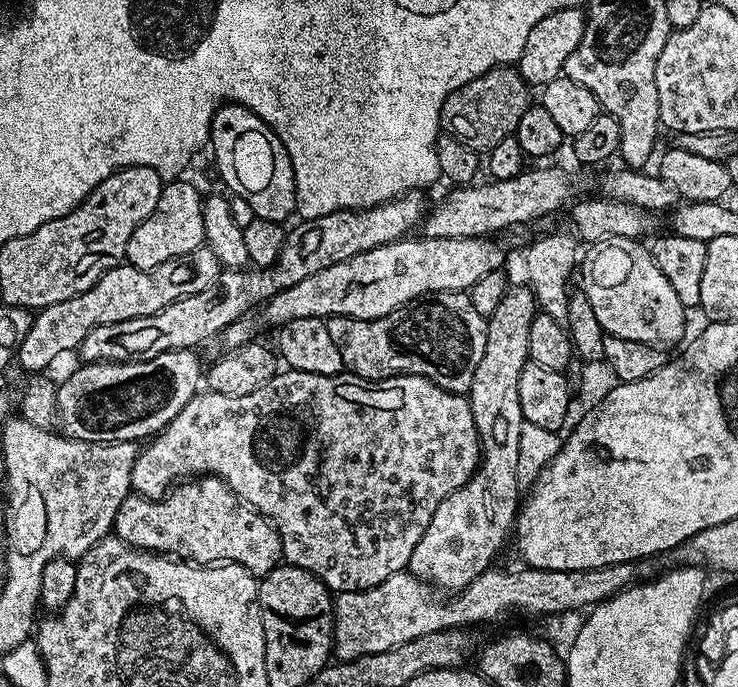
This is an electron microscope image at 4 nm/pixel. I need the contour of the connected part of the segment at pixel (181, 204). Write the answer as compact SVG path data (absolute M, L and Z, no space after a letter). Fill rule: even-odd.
M177 178L165 183L162 194L158 198L158 206L150 213L150 218L130 234L130 242L126 242L125 261L138 270L149 272L162 262L170 262L170 258L178 258L182 254L190 254L190 250L201 247L205 243L202 210L204 196L190 181Z

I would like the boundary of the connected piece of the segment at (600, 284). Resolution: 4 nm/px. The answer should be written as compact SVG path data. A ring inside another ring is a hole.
M617 236L589 245L583 253L578 268L578 276L581 276L584 286L582 294L590 302L590 306L594 310L594 318L598 318L605 334L647 344L669 346L668 344L678 343L677 345L679 345L685 339L686 309L682 306L682 302L678 302L678 294L674 294L674 290L670 286L670 282L666 282L662 270L658 270L651 251L642 245L643 243L637 240Z

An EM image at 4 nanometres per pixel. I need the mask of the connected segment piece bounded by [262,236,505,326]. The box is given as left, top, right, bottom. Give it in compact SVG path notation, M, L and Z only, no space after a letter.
M487 236L474 238L405 238L366 250L346 262L326 266L298 286L274 294L262 312L273 326L294 318L349 316L355 320L377 320L434 292L467 292L478 278L499 272L504 265L504 248Z

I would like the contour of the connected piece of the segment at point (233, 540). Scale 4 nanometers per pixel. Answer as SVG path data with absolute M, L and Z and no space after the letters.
M197 476L177 483L160 500L129 494L118 506L114 534L132 548L167 554L193 564L237 564L262 578L280 567L284 551L272 521L251 508L217 476Z

